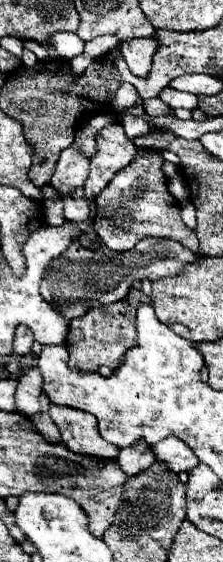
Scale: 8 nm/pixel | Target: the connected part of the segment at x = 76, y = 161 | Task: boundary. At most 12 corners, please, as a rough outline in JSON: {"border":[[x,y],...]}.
{"border":[[75,146],[61,152],[49,186],[81,198],[89,160]]}

